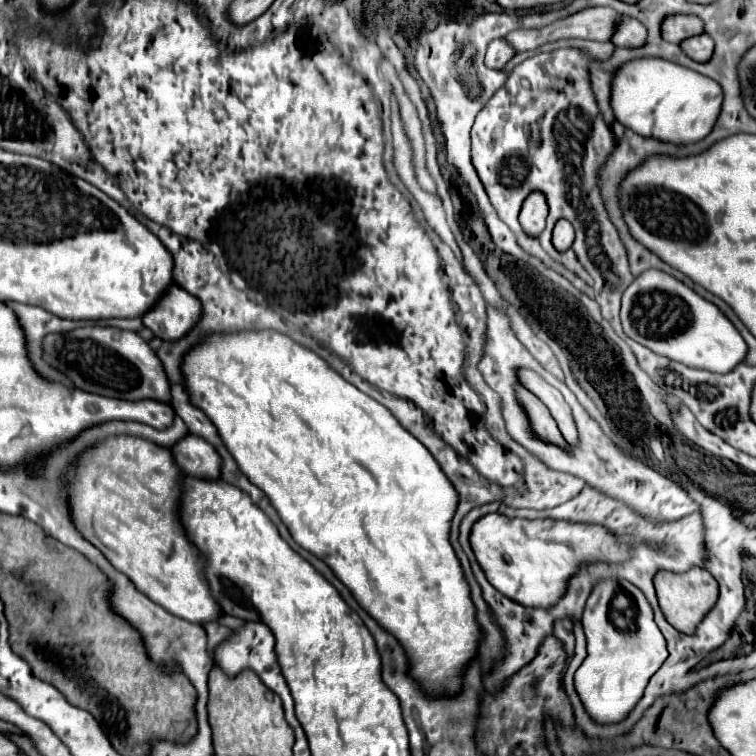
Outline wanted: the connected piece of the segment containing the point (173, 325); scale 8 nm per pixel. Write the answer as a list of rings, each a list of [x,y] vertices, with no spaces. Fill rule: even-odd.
[[[179,285],[169,287],[157,301],[153,311],[147,311],[141,321],[161,339],[183,337],[201,317],[201,303]]]

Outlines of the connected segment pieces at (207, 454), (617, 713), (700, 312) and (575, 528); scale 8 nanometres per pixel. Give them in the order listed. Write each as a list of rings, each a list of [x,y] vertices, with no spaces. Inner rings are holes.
[[[185,435],[169,447],[177,467],[193,477],[217,479],[221,475],[221,457],[217,451],[197,435]]]
[[[603,579],[597,583],[585,603],[581,625],[589,655],[575,673],[577,693],[597,723],[621,721],[641,699],[649,677],[663,665],[665,637],[653,621],[653,609],[643,591],[629,581]]]
[[[643,271],[625,289],[621,323],[627,337],[687,367],[729,373],[747,355],[747,343],[733,323],[713,303],[663,271]]]
[[[487,513],[481,519],[477,519],[475,525],[471,527],[469,543],[489,583],[497,587],[497,591],[501,591],[505,597],[525,607],[551,607],[553,603],[557,603],[557,599],[561,599],[561,595],[567,589],[569,577],[573,577],[575,571],[585,563],[591,563],[591,561],[621,563],[629,559],[627,545],[617,543],[617,537],[601,525],[567,523],[567,521],[551,521],[551,519],[535,519],[535,521],[509,519],[501,513]]]

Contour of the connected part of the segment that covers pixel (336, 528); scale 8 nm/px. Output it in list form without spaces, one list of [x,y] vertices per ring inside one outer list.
[[[271,329],[263,331],[235,331],[229,335],[207,335],[199,343],[195,343],[185,355],[181,363],[181,375],[185,391],[191,397],[191,403],[199,407],[209,421],[217,427],[217,435],[225,443],[227,451],[237,461],[239,469],[249,477],[253,485],[257,485],[271,501],[271,505],[277,509],[281,521],[289,529],[293,541],[307,549],[309,553],[321,557],[335,575],[351,589],[357,603],[377,621],[381,627],[391,631],[397,639],[401,639],[405,653],[409,655],[411,663],[411,675],[415,679],[421,679],[427,693],[439,693],[439,695],[455,695],[461,687],[461,673],[465,663],[469,663],[475,655],[477,643],[481,639],[481,629],[475,621],[475,607],[469,599],[469,585],[463,579],[461,565],[451,549],[449,543],[449,529],[451,519],[457,509],[457,491],[433,459],[433,455],[409,433],[405,431],[399,421],[375,399],[367,397],[363,391],[353,387],[349,381],[345,381],[335,369],[331,369],[319,355],[309,351],[307,347],[295,343],[287,335],[281,335]]]

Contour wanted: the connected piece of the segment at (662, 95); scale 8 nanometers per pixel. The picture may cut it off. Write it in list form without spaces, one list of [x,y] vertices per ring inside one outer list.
[[[633,59],[613,75],[613,115],[631,131],[669,143],[695,143],[707,137],[721,111],[721,87],[667,59]]]

